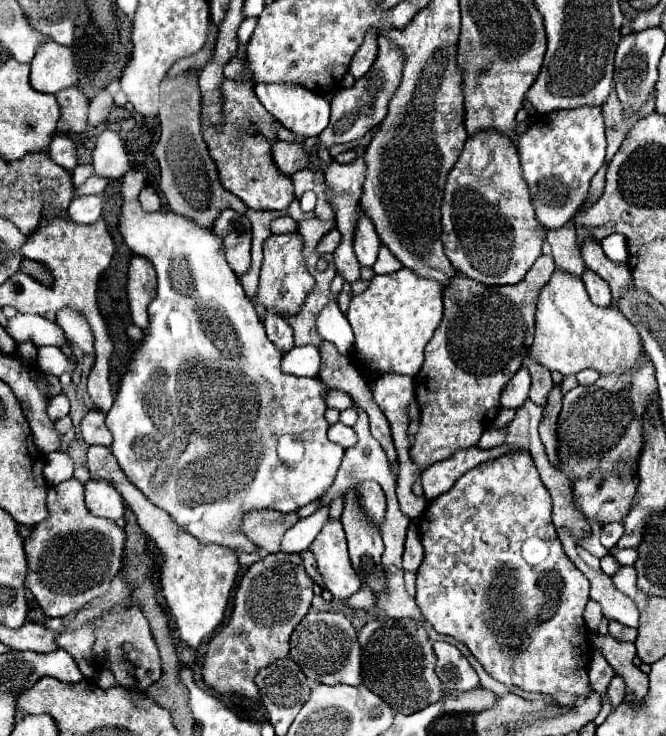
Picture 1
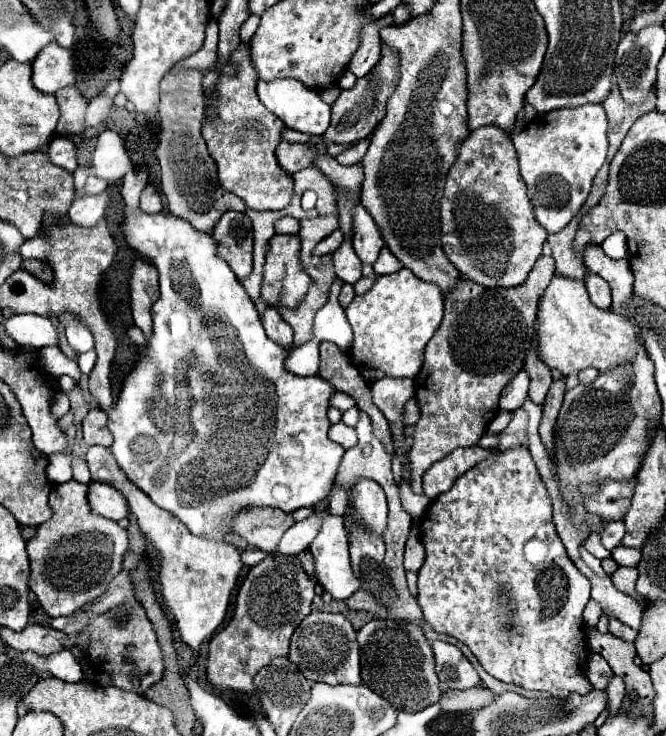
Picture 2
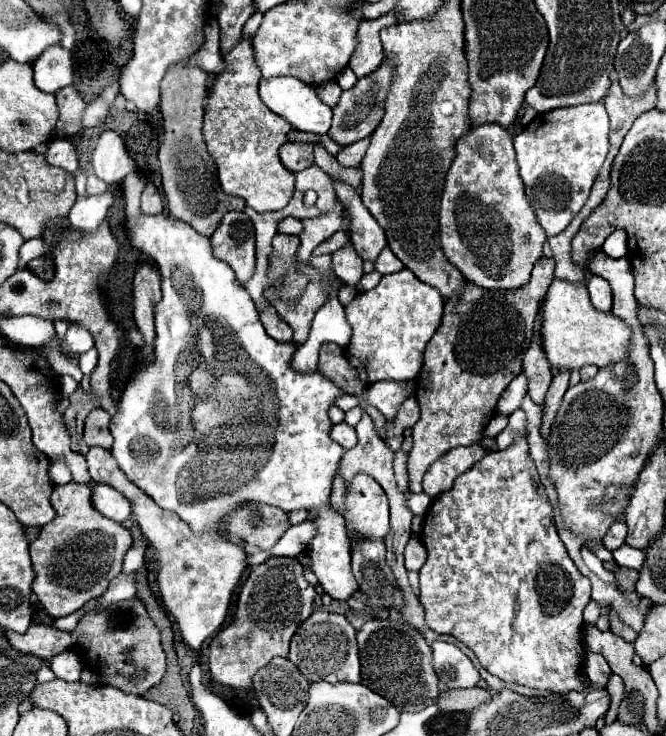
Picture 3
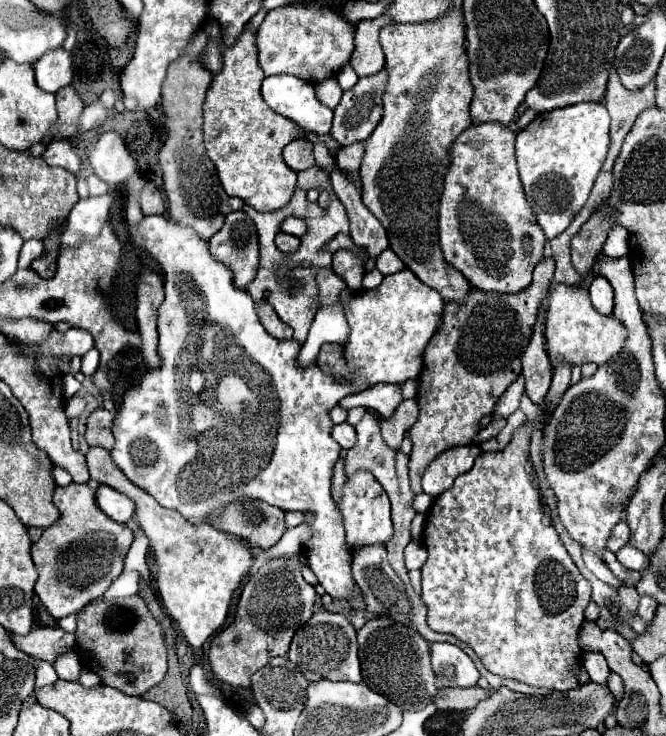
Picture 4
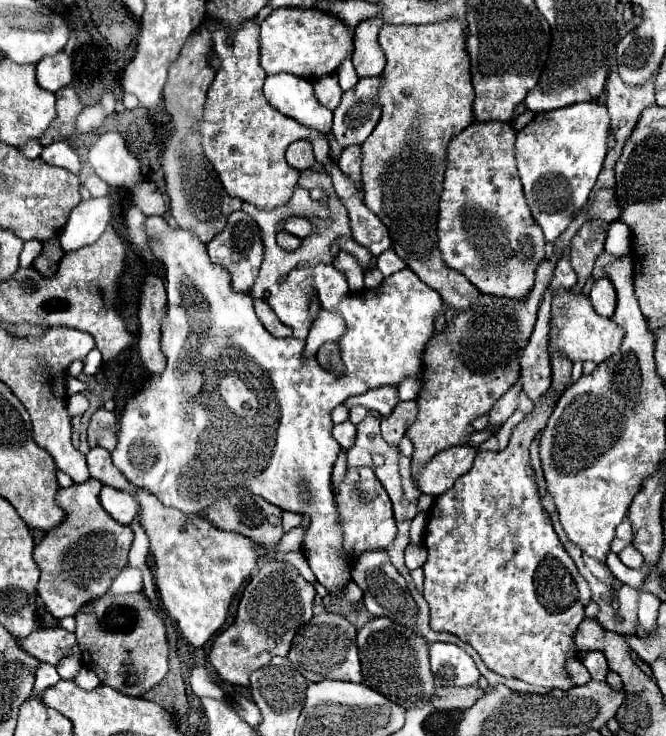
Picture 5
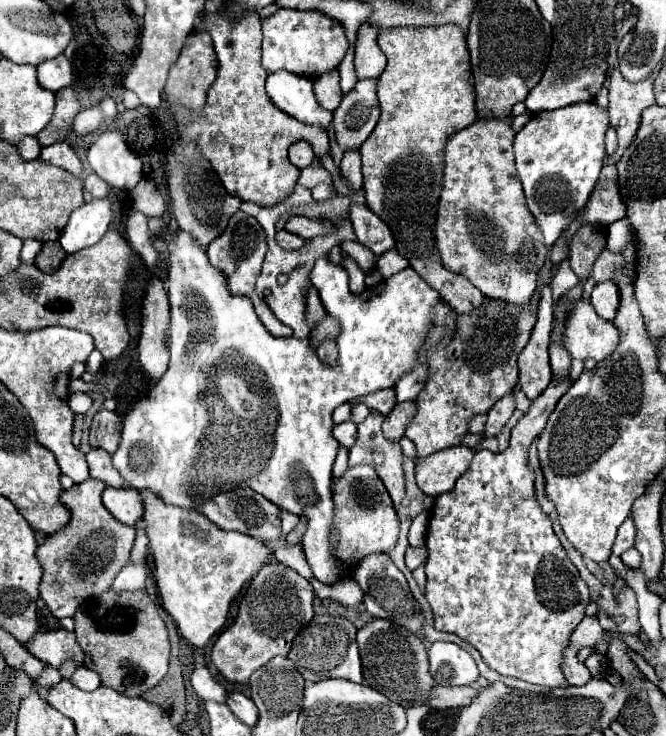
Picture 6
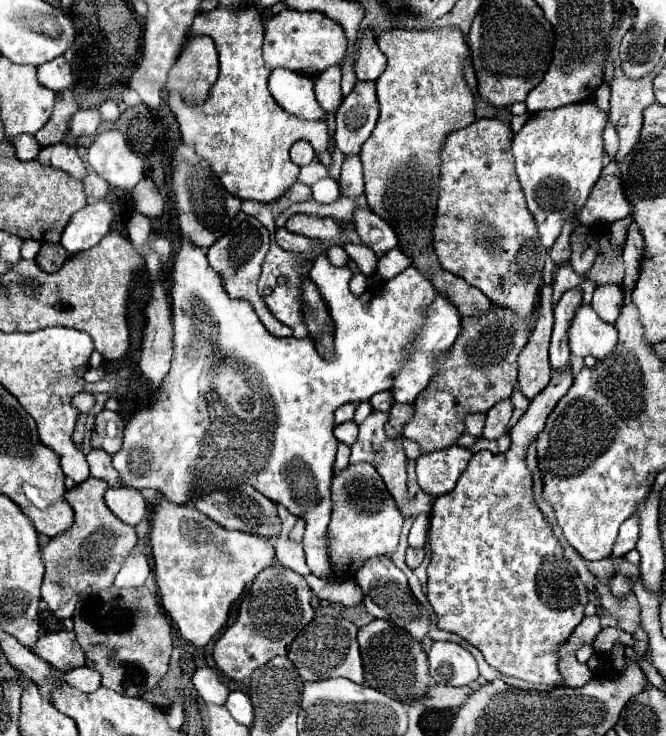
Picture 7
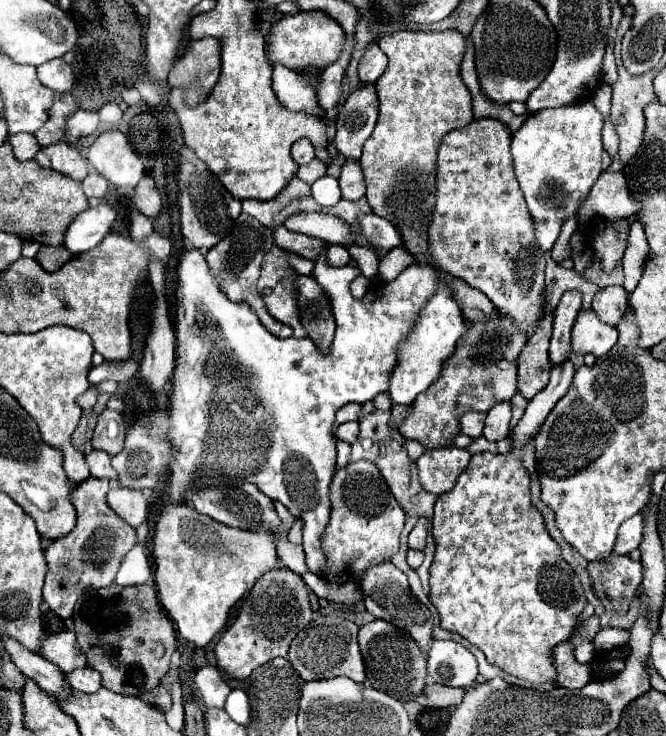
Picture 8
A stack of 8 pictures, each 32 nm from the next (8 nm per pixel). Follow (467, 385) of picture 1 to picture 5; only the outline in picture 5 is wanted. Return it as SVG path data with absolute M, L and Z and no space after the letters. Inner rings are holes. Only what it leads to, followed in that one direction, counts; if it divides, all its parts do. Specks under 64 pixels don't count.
M550 260L540 264L536 270L536 288L532 288L524 304L516 304L516 300L500 300L498 296L482 296L480 304L468 308L468 312L448 308L448 312L452 312L452 336L448 336L448 340L430 340L424 350L428 376L424 376L424 388L416 398L418 416L406 430L406 436L414 444L412 476L416 476L430 456L450 446L464 444L464 438L472 434L472 420L488 414L494 402L518 382L518 358L530 340L538 304L554 272L552 266Z

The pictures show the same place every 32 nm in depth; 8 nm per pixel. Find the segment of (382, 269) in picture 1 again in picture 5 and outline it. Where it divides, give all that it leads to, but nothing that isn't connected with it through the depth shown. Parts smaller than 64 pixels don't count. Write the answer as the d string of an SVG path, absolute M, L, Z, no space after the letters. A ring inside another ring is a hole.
M388 250L388 252L382 252L380 258L376 258L376 268L384 276L392 276L392 274L404 270L406 268L406 262L394 250Z

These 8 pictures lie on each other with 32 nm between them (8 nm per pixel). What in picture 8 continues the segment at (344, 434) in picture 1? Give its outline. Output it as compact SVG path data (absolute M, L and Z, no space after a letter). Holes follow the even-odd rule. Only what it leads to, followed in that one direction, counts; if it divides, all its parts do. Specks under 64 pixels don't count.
M346 422L346 424L340 424L336 428L336 436L340 436L340 440L346 440L350 444L358 438L358 432L360 432L358 422Z

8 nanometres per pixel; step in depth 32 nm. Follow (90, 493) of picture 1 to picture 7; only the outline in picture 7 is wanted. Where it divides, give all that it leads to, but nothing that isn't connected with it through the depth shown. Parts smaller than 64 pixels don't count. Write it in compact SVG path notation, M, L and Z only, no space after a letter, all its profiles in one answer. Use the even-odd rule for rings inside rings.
M112 486L106 492L108 508L126 524L138 526L146 518L146 500L140 490L126 486Z

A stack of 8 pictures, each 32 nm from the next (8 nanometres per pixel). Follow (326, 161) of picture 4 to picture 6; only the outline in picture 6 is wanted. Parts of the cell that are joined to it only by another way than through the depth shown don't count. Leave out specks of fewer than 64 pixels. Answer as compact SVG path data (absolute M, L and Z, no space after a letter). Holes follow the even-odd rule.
M204 12L200 18L196 18L194 32L208 32L212 36L220 66L218 66L218 78L208 90L208 98L200 114L192 114L182 106L176 108L178 116L182 116L182 122L184 122L182 126L184 138L194 140L198 144L200 154L212 164L214 172L218 172L218 178L222 180L228 194L238 196L240 200L262 204L262 206L274 206L276 202L286 200L299 178L299 169L288 160L290 144L298 140L306 140L314 146L316 156L322 156L326 152L326 130L320 126L304 124L292 118L290 114L282 112L278 106L274 106L274 102L266 94L264 84L266 84L268 72L264 70L262 60L260 60L262 20L258 12L248 12L240 18L230 18L226 12L214 12L214 14Z

